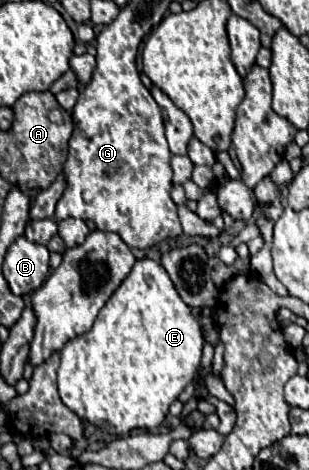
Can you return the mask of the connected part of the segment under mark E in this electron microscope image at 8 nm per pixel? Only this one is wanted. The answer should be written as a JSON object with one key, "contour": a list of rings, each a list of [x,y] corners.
{"contour":[[[137,259],[93,327],[61,349],[59,397],[81,419],[109,433],[159,427],[169,405],[191,383],[201,363],[201,347],[201,323],[179,297],[167,271],[153,259]]]}

